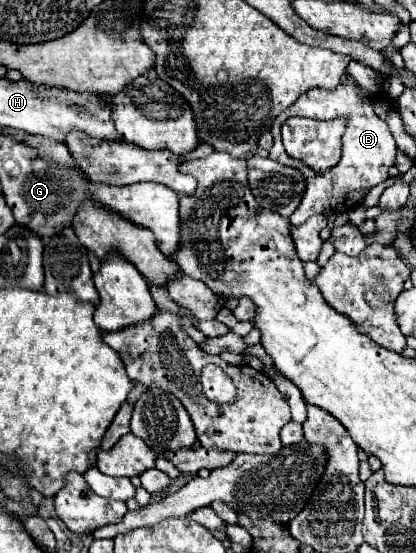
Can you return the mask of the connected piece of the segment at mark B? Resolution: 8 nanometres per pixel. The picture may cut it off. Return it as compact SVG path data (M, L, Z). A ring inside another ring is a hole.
M347 76L333 92L315 88L315 90L309 90L307 94L299 96L299 100L293 106L289 106L283 114L279 114L279 118L275 118L271 134L275 138L275 144L269 152L269 158L277 160L283 166L291 166L291 168L299 170L307 184L301 204L289 218L289 222L293 226L301 226L313 214L331 216L331 214L349 212L353 206L357 206L367 196L367 192L373 186L377 186L389 178L389 168L395 164L395 156L397 156L395 138L391 136L389 126L375 114L371 100L359 98L359 88L353 82L349 82ZM291 116L305 116L305 118L317 118L317 120L333 120L339 116L349 116L349 126L343 134L343 158L341 158L339 166L335 166L331 172L315 174L303 162L293 160L291 156L285 154L283 144L281 144L281 126Z

